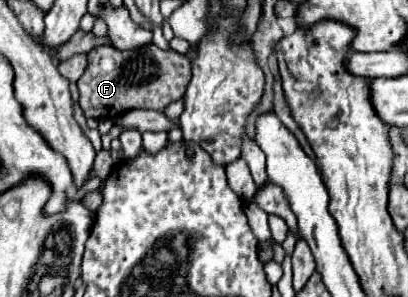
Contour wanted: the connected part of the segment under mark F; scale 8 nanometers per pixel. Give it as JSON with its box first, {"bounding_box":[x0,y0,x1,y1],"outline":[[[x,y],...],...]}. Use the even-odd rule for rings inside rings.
{"bounding_box":[79,42,189,118],"outline":[[[153,42],[133,50],[117,50],[113,46],[97,46],[87,54],[89,66],[79,86],[79,106],[85,118],[117,118],[123,112],[135,108],[159,110],[163,112],[171,102],[185,94],[185,84],[189,84],[189,58],[175,50],[161,50]],[[135,56],[135,72],[133,72]]]}

